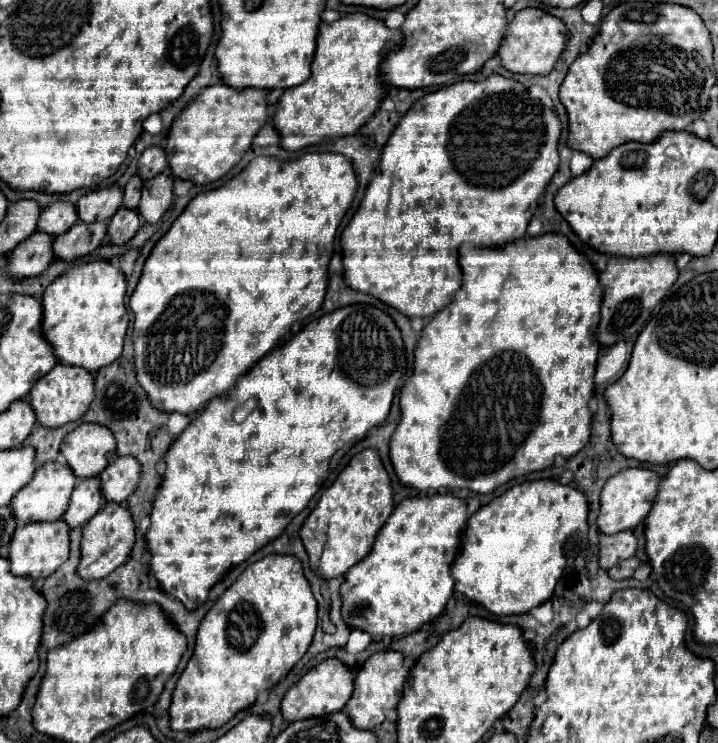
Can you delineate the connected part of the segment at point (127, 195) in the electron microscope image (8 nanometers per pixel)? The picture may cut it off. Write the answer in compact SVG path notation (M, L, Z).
M134 175L126 187L124 187L124 201L122 201L122 207L126 209L136 209L138 207L138 201L140 201L140 189L142 189L142 179L138 175Z

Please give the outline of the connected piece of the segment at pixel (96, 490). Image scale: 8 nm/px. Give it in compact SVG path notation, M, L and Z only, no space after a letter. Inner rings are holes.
M82 479L78 487L72 491L68 509L64 511L64 521L68 529L82 527L88 519L96 515L96 511L102 507L102 493L100 493L100 479Z

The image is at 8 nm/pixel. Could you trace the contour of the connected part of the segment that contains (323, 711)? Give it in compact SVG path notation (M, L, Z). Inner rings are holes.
M326 659L320 665L316 665L314 669L310 669L300 681L298 685L290 687L288 693L282 699L280 711L284 721L294 723L294 721L302 721L308 717L322 717L322 715L330 715L336 711L342 711L344 705L348 703L350 695L352 695L352 671L340 663L338 659Z

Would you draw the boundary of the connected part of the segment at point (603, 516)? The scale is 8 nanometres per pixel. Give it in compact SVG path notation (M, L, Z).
M624 469L622 473L610 477L600 491L598 531L612 535L624 529L634 529L638 523L642 523L648 511L652 509L652 503L658 493L658 485L660 485L660 477L648 469Z

